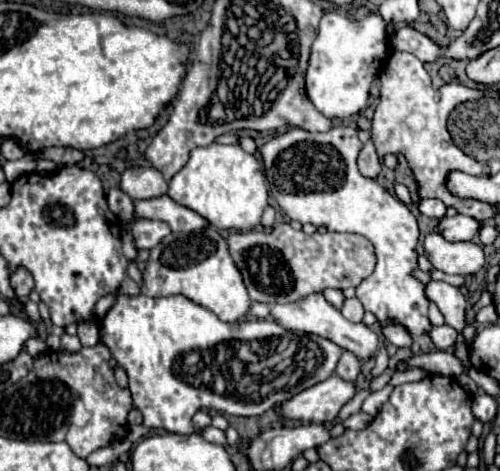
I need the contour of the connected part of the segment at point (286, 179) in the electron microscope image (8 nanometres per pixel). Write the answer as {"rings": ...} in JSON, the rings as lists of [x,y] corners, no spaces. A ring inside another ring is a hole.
{"rings":[[[339,126],[323,134],[289,128],[265,142],[259,152],[263,156],[269,194],[291,220],[325,226],[331,232],[361,234],[375,246],[377,266],[373,274],[357,286],[357,298],[363,308],[373,312],[381,326],[399,324],[411,336],[421,336],[431,330],[431,324],[427,320],[429,302],[423,294],[423,284],[411,276],[417,268],[417,220],[407,206],[377,184],[377,180],[359,174],[355,160],[361,148],[357,128]]]}

